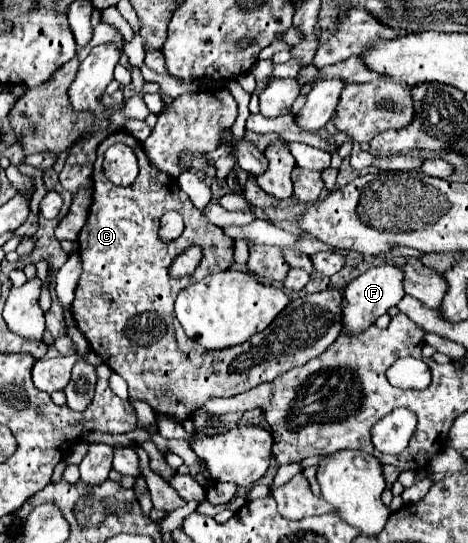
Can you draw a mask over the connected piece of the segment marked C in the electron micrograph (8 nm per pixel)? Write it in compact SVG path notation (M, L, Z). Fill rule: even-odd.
M124 129L100 143L92 179L92 207L78 237L78 253L84 271L76 287L72 317L76 325L82 327L90 347L114 373L126 379L130 401L146 401L154 413L184 423L208 399L238 395L260 383L272 381L274 377L318 357L338 339L342 331L342 295L338 289L328 289L292 299L262 333L256 333L246 343L222 351L204 351L200 359L190 359L178 349L172 325L172 305L176 295L190 283L196 283L210 273L230 269L234 263L234 241L222 227L206 221L202 211L194 207L174 177L150 165L140 141ZM112 143L130 145L138 157L140 175L132 187L120 187L106 181L102 149L108 149ZM168 211L180 211L184 217L182 235L170 243L158 239L160 219ZM190 245L200 245L204 249L200 269L190 277L172 279L168 275L172 259Z

